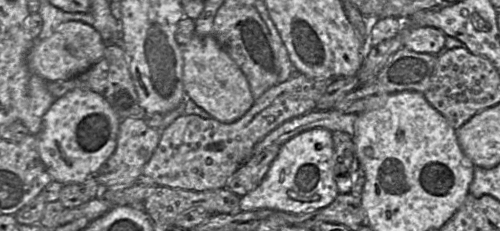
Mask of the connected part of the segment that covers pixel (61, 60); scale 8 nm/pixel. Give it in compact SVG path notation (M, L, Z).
M67 21L59 24L52 35L34 42L27 55L27 65L31 74L45 81L67 80L84 73L104 55L107 43L91 25L80 21Z

